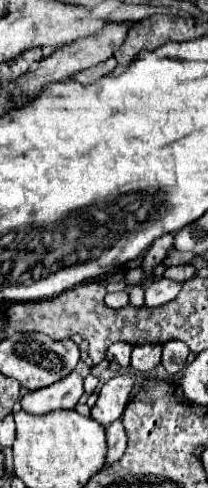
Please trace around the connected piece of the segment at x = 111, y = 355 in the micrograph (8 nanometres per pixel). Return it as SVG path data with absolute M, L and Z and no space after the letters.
M116 342L108 348L106 358L108 358L108 362L118 362L122 368L128 368L130 366L130 354L132 354L132 346L128 346L124 342Z

